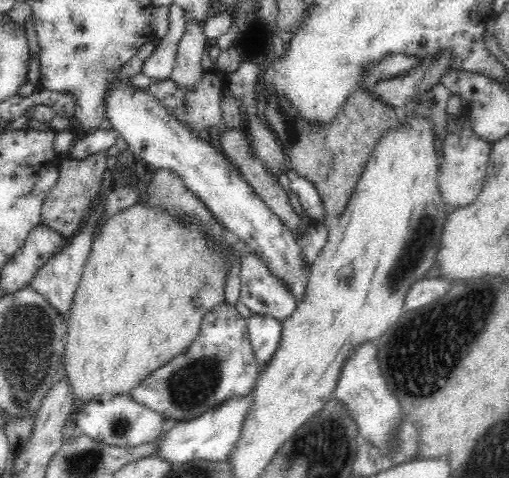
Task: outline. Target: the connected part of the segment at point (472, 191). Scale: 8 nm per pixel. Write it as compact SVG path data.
M462 106L460 113L453 118L448 117L446 139L444 139L443 160L438 171L438 185L441 198L446 205L459 208L470 205L482 191L487 170L487 161L492 144L478 138L472 129L467 108Z

